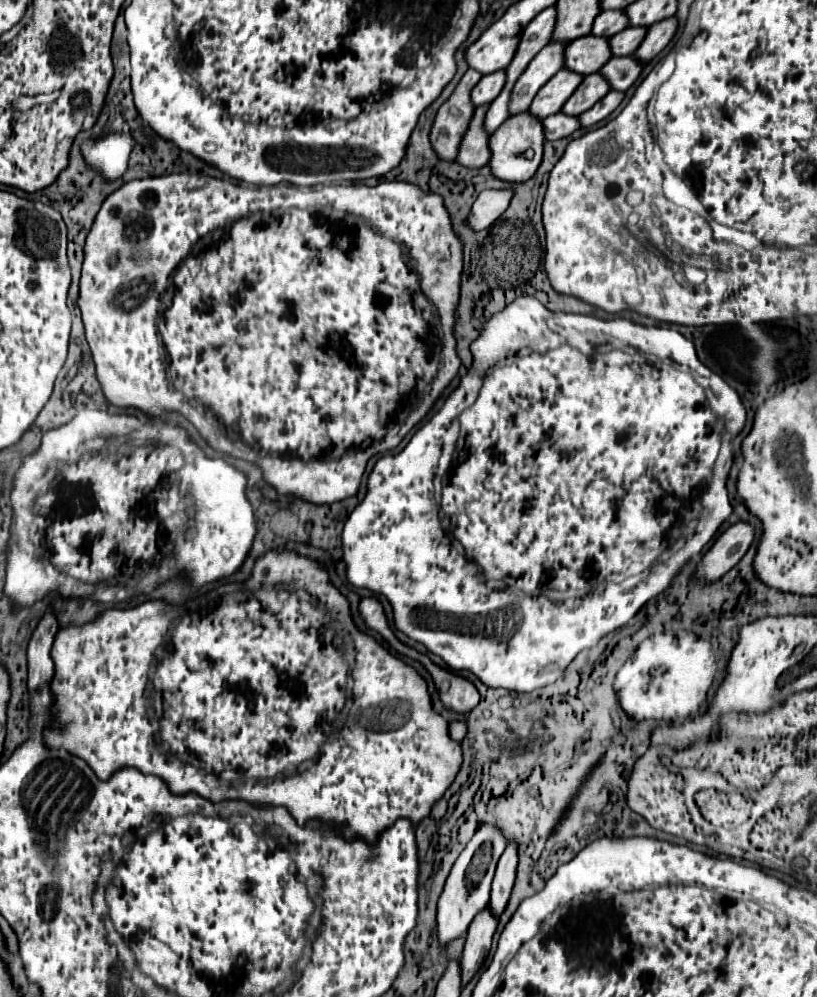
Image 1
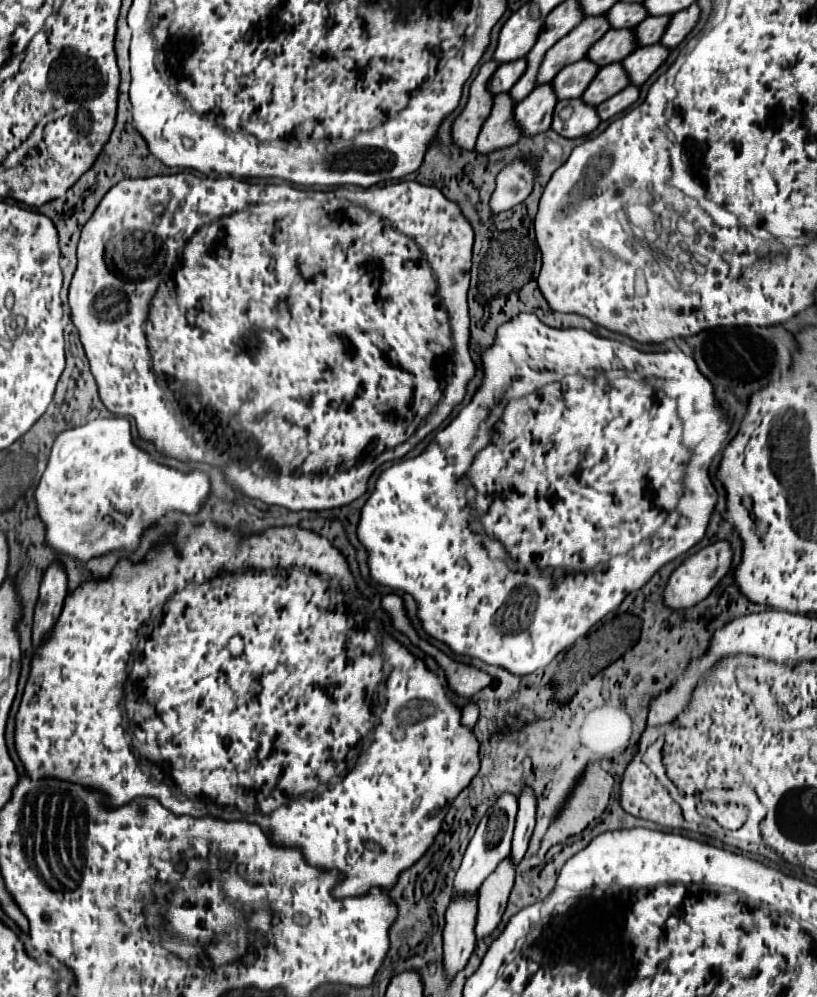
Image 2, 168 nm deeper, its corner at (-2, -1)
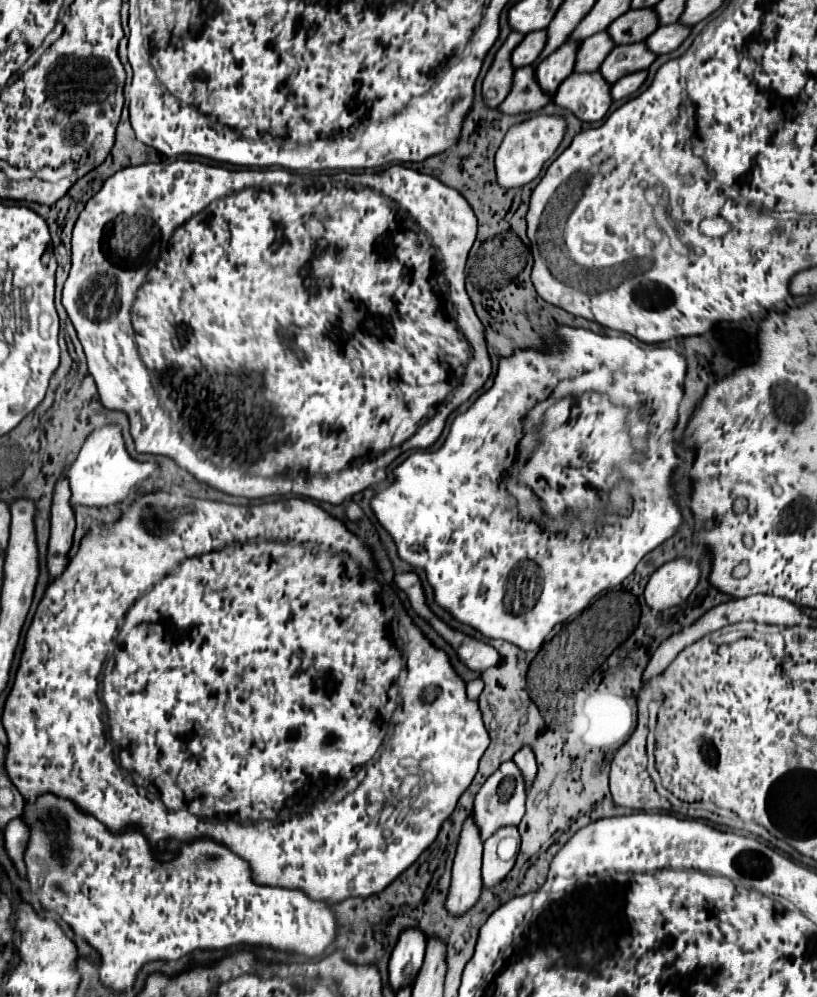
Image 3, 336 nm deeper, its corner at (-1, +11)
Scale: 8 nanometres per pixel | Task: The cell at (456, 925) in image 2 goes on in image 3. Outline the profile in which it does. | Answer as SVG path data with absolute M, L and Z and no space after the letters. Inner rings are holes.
M470 814L470 818L462 824L462 834L456 846L452 886L446 900L446 908L450 914L464 914L478 902L482 890L480 864L482 838L478 834L478 826L474 826L474 816Z

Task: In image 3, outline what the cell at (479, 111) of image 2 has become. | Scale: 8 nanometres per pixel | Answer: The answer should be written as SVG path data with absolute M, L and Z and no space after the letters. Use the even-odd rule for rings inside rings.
M512 32L506 42L502 44L502 48L498 50L494 64L490 66L484 82L482 82L482 94L484 94L484 102L492 108L500 106L504 102L504 98L510 92L512 86L512 78L514 78L514 66L512 66L512 50L522 42L524 34Z

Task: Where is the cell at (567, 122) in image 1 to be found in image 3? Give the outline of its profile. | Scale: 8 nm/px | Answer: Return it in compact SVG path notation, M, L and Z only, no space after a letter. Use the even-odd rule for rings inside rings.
M572 72L556 90L554 102L584 122L598 122L612 104L610 88L598 72Z

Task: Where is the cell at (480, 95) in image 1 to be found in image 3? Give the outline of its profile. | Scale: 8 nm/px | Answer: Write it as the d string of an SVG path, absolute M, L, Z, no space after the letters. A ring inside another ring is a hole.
M536 30L526 34L526 38L520 42L520 46L512 52L512 64L514 68L530 66L538 60L546 46L546 30Z

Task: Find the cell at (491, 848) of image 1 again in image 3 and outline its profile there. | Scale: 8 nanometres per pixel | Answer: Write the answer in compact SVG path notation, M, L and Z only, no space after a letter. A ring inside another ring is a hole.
M512 760L502 762L500 768L486 778L486 782L482 784L474 800L474 818L480 828L482 840L494 834L494 830L498 830L500 826L506 826L506 824L518 826L524 816L524 802L526 802L526 784L524 784L522 772L518 770L518 766L514 766Z

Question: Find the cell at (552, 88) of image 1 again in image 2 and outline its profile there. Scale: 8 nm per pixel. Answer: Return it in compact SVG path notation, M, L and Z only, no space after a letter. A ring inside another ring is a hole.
M587 58L563 68L557 74L557 78L551 82L557 100L579 98L585 92L585 88L589 86L589 82L593 80L593 76L597 74L597 70L599 68L593 62L589 62Z

